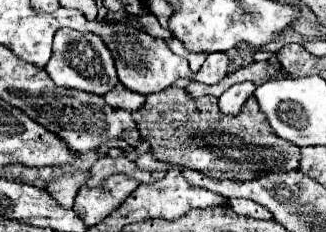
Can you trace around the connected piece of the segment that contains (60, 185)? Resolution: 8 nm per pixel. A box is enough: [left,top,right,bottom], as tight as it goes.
[47,171,87,207]

